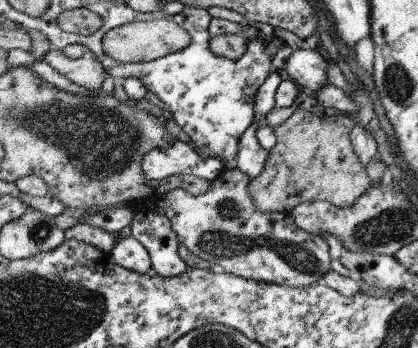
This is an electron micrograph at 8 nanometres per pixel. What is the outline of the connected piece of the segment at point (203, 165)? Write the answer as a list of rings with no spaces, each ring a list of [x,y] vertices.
[[[175,137],[169,141],[169,147],[155,147],[143,155],[141,171],[147,179],[162,180],[185,174],[213,181],[225,169],[224,163],[218,158],[203,159],[192,145]]]

